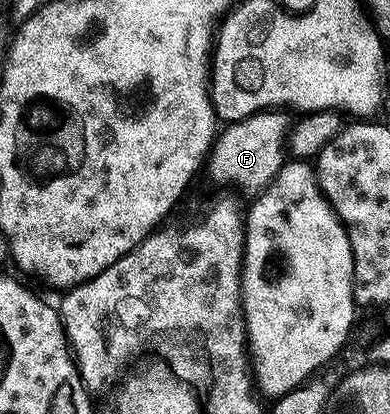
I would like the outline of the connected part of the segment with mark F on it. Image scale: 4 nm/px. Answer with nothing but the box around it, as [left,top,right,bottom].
[208,109,292,196]

